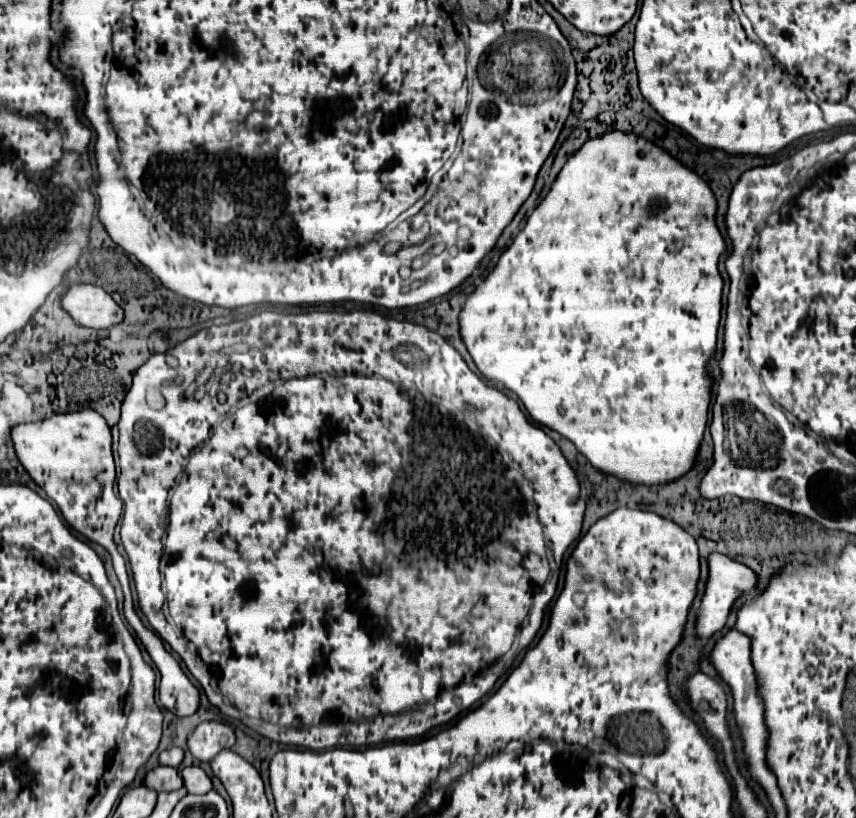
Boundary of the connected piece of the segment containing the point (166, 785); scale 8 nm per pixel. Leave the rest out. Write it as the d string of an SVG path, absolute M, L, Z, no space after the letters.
M158 765L156 769L148 771L144 783L146 783L148 787L152 787L154 791L158 791L158 793L160 793L160 791L174 791L174 789L178 789L178 787L184 785L178 769L166 767L166 765Z

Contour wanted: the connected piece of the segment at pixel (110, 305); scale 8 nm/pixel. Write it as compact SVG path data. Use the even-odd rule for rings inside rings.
M92 283L72 285L62 295L62 307L78 325L92 329L108 329L124 319L124 311L116 301Z

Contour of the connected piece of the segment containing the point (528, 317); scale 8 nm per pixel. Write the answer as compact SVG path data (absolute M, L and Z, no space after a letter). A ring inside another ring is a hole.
M608 131L602 137L586 141L582 149L568 159L558 179L554 181L550 193L528 217L526 227L518 233L518 237L514 237L508 249L500 255L496 269L482 281L482 285L476 287L476 291L464 303L464 309L460 313L460 333L476 367L490 381L498 381L508 391L516 393L536 423L560 431L560 435L568 437L596 469L636 485L660 485L682 477L692 469L696 451L700 447L706 429L706 413L710 407L710 381L706 377L704 365L708 363L708 359L716 349L716 335L718 335L720 309L722 309L720 299L722 299L724 281L718 273L718 259L720 253L726 251L726 243L714 223L714 213L716 213L716 199L706 181L702 181L694 171L686 169L666 151L658 149L654 143L634 133L620 133L620 131ZM532 353L540 357L534 361L534 367L530 365Z

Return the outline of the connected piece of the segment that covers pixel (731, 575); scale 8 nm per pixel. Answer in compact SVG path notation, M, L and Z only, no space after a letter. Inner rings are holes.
M720 553L710 555L708 569L710 569L710 577L708 577L708 583L706 583L706 593L704 593L704 599L702 599L702 607L698 609L698 623L696 623L696 631L698 631L700 637L712 637L714 633L722 631L736 599L742 597L744 593L754 591L756 581L758 581L758 575L750 567L746 567L746 565L726 557L726 555L720 555Z

